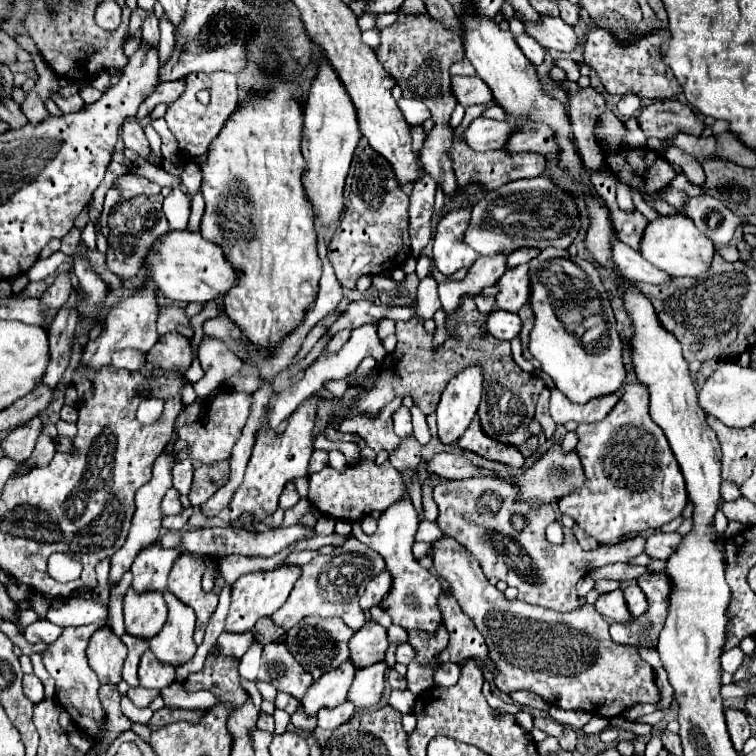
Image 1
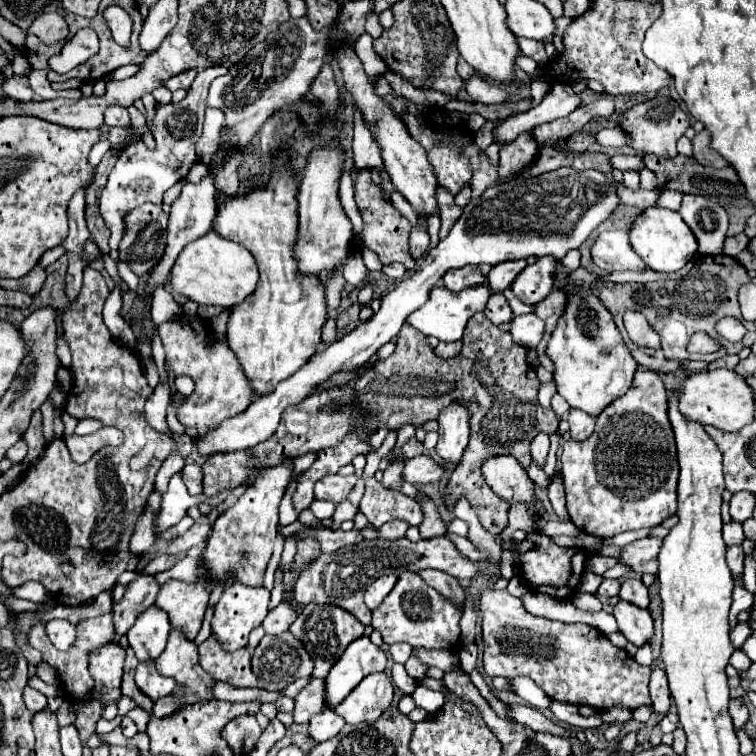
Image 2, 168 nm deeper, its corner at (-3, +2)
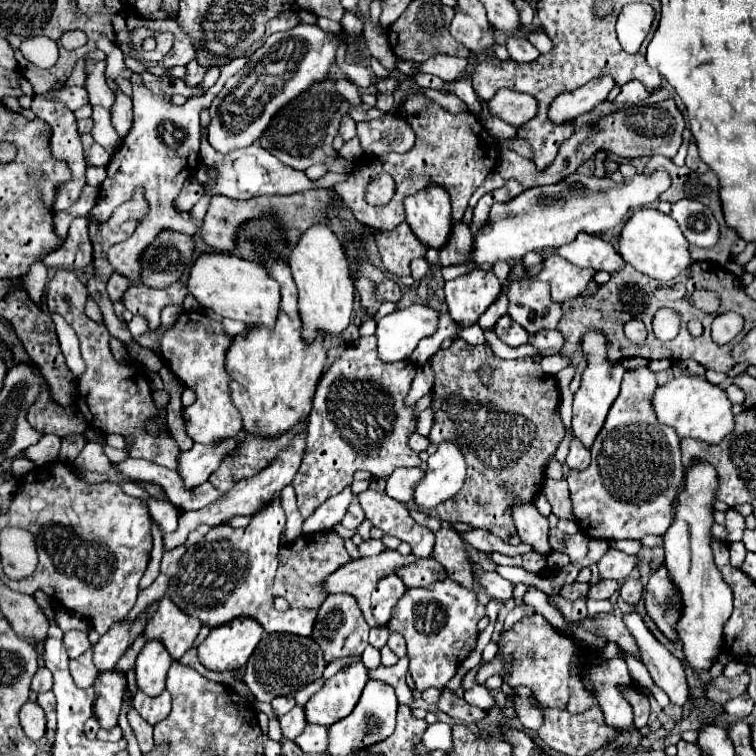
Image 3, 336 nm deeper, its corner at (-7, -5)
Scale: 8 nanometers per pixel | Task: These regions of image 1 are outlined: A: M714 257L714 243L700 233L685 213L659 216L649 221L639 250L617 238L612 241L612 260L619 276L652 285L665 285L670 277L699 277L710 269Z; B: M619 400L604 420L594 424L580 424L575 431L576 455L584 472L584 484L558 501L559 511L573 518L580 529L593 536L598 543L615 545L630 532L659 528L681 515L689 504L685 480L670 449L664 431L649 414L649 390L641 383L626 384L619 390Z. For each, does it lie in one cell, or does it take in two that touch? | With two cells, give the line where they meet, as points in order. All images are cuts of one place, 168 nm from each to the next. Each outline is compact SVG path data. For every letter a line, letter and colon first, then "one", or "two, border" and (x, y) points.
A: two, border (639, 250), (639, 253), (645, 259), (671, 276)
B: one

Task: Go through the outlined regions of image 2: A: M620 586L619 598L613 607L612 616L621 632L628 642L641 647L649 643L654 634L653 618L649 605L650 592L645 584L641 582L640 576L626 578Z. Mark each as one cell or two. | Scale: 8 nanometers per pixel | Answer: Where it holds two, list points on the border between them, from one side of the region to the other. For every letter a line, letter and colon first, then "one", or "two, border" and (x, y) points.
A: two, border (621, 599), (630, 601), (648, 610)

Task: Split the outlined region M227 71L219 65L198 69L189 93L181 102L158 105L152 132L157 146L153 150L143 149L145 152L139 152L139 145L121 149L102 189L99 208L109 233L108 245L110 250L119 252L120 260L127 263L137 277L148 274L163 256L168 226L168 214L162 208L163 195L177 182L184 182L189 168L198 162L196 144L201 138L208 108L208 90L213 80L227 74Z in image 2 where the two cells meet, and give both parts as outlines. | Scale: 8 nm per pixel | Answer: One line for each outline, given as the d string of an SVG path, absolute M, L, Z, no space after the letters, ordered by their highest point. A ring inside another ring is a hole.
M219 65L198 69L189 93L181 102L158 105L152 132L157 144L155 149L143 149L145 152L139 152L141 146L138 145L120 150L117 163L109 173L107 183L99 197L100 214L109 233L110 250L118 251L125 229L125 215L146 202L162 203L165 191L177 182L184 182L189 168L198 162L196 144L201 138L205 112L208 108L206 105L208 90L213 80L227 74L227 71L227 68Z
M146 202L146 204L138 206L125 215L124 225L123 237L118 247L119 258L127 263L128 268L137 277L145 276L163 256L164 245L166 245L168 214L163 211L162 203Z

